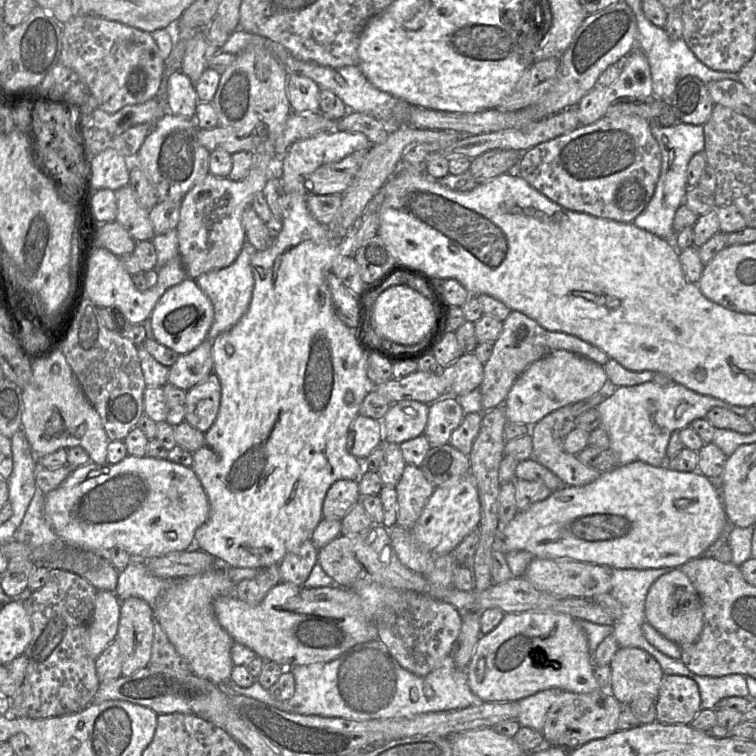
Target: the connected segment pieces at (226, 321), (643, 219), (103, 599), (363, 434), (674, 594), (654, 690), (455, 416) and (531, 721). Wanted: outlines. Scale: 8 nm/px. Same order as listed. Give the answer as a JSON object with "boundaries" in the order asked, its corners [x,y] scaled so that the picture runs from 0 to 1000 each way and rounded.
{"boundaries":[[[[324,317],[315,340],[304,352],[279,357],[257,369],[261,378],[278,396],[283,409],[283,423],[275,438],[274,448],[282,451],[290,442],[304,437],[325,414],[336,380],[331,345],[337,332],[337,328]]],[[[860,159],[861,175],[869,185],[874,205],[874,230],[868,245],[865,258],[858,266],[852,279],[836,294],[841,300],[854,304],[874,315],[886,317],[893,313],[890,302],[894,279],[905,267],[909,246],[909,220],[913,210],[933,197],[931,168],[929,165],[915,165],[897,161],[892,167],[877,168],[869,159]]],[[[130,780],[115,843],[115,860],[124,872],[128,872],[152,847],[159,813],[160,795],[153,786],[142,780]]],[[[474,548],[460,569],[459,597],[478,607],[501,591],[507,583],[505,558]]],[[[899,751],[872,763],[860,776],[853,796],[853,819],[880,844],[898,854],[923,847],[931,829],[927,792]]],[[[820,856],[806,880],[806,915],[825,935],[849,921],[870,922],[878,890],[869,873],[853,860]]],[[[591,522],[567,534],[561,575],[569,590],[594,585],[598,571],[608,562],[615,546],[601,522]]],[[[731,910],[688,926],[688,942],[683,952],[690,962],[700,962],[717,970],[728,935],[745,915],[747,914]]]]}

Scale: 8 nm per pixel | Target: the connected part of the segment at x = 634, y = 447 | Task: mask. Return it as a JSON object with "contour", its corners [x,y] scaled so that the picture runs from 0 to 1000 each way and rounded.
{"contour":[[[862,503],[816,512],[788,541],[795,550],[792,565],[803,571],[807,594],[813,599],[817,615],[849,610],[862,616],[877,616],[882,611],[881,597],[889,571],[913,563],[921,554],[933,553],[943,538],[955,538],[979,550],[984,550],[989,541],[923,521],[897,507],[873,511]]]}

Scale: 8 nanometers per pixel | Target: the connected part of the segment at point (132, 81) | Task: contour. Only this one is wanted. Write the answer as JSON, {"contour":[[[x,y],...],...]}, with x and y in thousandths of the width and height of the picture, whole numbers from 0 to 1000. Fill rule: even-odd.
{"contour":[[[103,20],[82,34],[78,82],[103,98],[126,128],[130,143],[149,151],[169,139],[188,138],[206,128],[218,93],[218,81],[200,44],[124,20]]]}

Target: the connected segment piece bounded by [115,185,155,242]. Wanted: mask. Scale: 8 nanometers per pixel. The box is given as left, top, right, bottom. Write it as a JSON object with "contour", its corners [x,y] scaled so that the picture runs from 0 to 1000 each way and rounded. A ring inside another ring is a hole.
{"contour":[[[168,245],[152,254],[156,271],[153,292],[180,320],[201,317],[205,307],[197,290],[197,278],[184,271],[177,251]]]}

